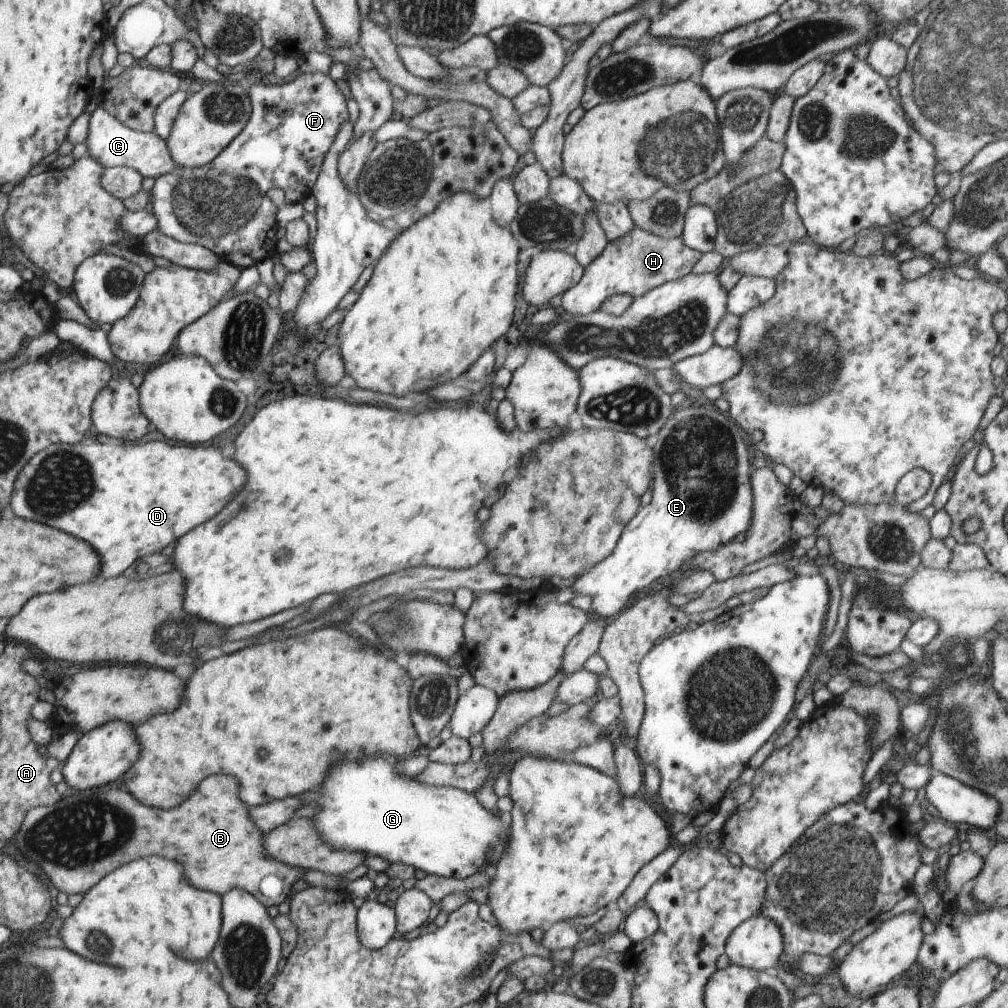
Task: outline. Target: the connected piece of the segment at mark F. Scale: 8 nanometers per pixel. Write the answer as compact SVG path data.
M320 71L301 73L285 84L267 86L259 82L248 88L253 102L253 117L240 136L208 165L196 168L175 165L172 172L160 174L149 192L160 232L178 242L199 244L210 249L221 260L242 266L243 269L277 254L278 207L266 192L279 188L284 190L286 204L302 202L312 192L324 156L340 126L349 118L346 107L348 93L339 82Z

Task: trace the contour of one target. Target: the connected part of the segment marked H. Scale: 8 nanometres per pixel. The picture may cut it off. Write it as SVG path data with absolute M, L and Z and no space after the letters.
M634 226L626 236L609 242L596 259L584 268L580 282L566 290L562 296L560 312L565 316L580 316L596 312L606 298L629 294L638 298L673 280L692 273L702 258L702 253L684 244L681 236L662 238L640 226Z

